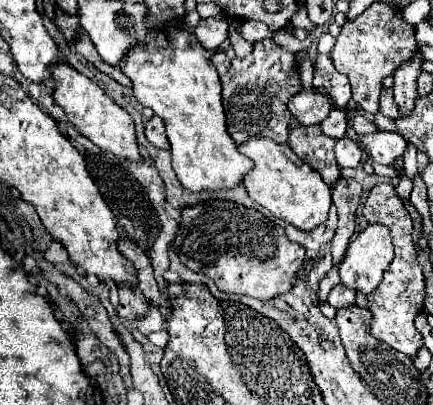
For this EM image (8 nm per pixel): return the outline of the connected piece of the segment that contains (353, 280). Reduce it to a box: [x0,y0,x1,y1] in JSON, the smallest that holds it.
[337,223,393,295]

